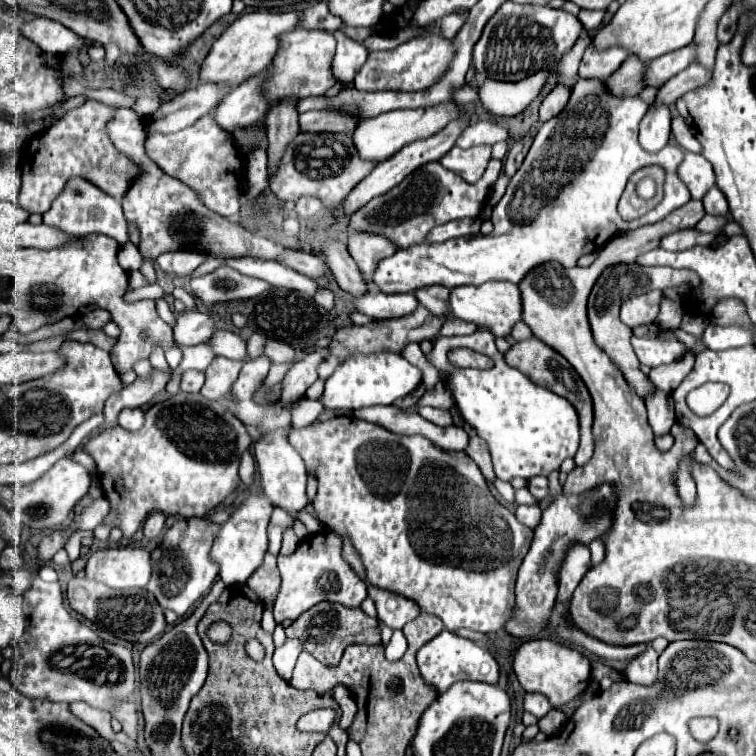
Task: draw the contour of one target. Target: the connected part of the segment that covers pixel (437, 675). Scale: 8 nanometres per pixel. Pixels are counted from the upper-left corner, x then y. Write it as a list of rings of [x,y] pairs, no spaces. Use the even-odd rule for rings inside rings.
[[[442,631],[434,639],[430,639],[416,653],[416,661],[418,661],[418,671],[420,671],[422,679],[426,679],[426,683],[430,687],[434,687],[438,693],[444,693],[450,685],[454,685],[458,681],[464,681],[464,679],[496,685],[498,675],[500,675],[498,663],[486,647],[480,647],[478,643],[474,643],[470,639],[464,639],[464,637],[458,637],[456,633],[450,633],[450,631]]]

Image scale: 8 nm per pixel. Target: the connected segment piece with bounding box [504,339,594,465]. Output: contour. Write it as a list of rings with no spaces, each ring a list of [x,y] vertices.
[[[526,339],[526,341],[520,341],[520,343],[514,343],[510,347],[510,351],[504,355],[504,361],[510,365],[510,367],[518,367],[530,381],[534,381],[536,385],[540,387],[546,387],[552,389],[556,395],[560,397],[566,397],[574,409],[578,411],[578,417],[580,417],[580,449],[574,457],[576,465],[586,465],[592,457],[592,451],[594,451],[594,443],[592,443],[592,421],[594,421],[594,411],[592,411],[592,399],[590,399],[590,393],[588,389],[584,387],[584,381],[580,379],[580,375],[574,371],[574,367],[562,359],[560,353],[556,353],[554,349],[550,349],[548,345],[544,345],[540,339]]]

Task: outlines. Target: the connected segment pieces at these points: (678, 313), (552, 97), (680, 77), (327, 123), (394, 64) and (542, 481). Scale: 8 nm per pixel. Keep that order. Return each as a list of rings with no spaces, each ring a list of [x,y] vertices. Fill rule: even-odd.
[[[664,297],[662,305],[660,305],[660,315],[658,315],[656,325],[660,329],[676,329],[676,327],[680,327],[682,317],[684,317],[682,303],[676,303],[676,301]]]
[[[558,85],[550,95],[546,95],[546,99],[540,105],[540,121],[546,123],[550,117],[556,117],[564,107],[566,101],[570,99],[570,91],[564,85]]]
[[[690,65],[686,67],[682,73],[674,75],[672,79],[668,79],[656,93],[656,99],[654,99],[654,105],[660,103],[660,105],[672,105],[678,97],[682,97],[684,93],[688,91],[694,91],[702,85],[706,85],[710,81],[712,73],[706,71],[704,67],[700,65]]]
[[[322,109],[302,113],[300,127],[304,133],[346,133],[354,131],[358,123],[354,117],[342,117],[342,113],[334,113],[334,109]]]
[[[434,23],[428,29],[426,37],[410,39],[392,51],[372,51],[354,79],[354,87],[362,91],[382,91],[382,89],[398,89],[398,91],[422,91],[428,89],[444,75],[448,63],[452,59],[452,41],[440,37],[440,25]]]
[[[538,475],[538,477],[530,477],[528,479],[528,491],[538,499],[542,501],[546,495],[548,495],[548,479]]]

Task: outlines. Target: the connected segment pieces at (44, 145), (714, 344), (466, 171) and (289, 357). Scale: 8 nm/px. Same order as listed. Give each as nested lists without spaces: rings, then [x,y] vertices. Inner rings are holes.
[[[88,99],[84,105],[72,109],[70,113],[66,113],[64,119],[60,119],[58,123],[54,123],[48,131],[42,131],[40,135],[32,137],[30,145],[28,145],[28,155],[26,161],[22,165],[22,191],[18,197],[18,203],[28,209],[30,213],[46,213],[52,205],[52,201],[62,193],[62,189],[66,187],[66,181],[70,177],[84,177],[88,181],[92,181],[94,185],[98,185],[104,193],[122,199],[122,195],[126,193],[126,189],[130,187],[130,183],[138,177],[138,167],[126,159],[120,151],[114,149],[114,145],[110,143],[108,135],[106,135],[106,123],[108,119],[114,115],[114,107],[104,105],[100,101],[92,101]]]
[[[708,325],[702,333],[702,343],[706,349],[712,351],[724,351],[730,347],[744,347],[752,343],[752,337],[744,333],[740,327],[720,327],[720,325]]]
[[[480,145],[480,147],[470,147],[470,149],[452,147],[440,159],[440,163],[446,169],[456,171],[464,181],[474,183],[486,171],[486,165],[488,165],[490,159],[492,159],[492,147],[490,145]]]
[[[268,341],[266,343],[266,357],[272,359],[272,363],[295,364],[296,350],[292,345],[286,345],[284,341]]]

